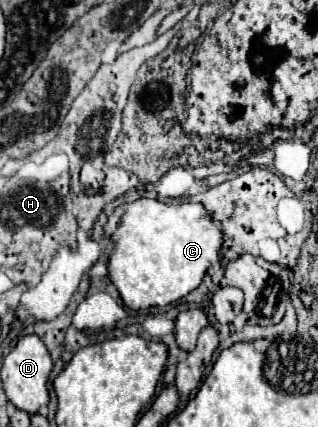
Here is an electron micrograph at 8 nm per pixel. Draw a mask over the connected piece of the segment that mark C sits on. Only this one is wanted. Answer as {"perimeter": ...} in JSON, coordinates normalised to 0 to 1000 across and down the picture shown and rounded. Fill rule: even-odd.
{"perimeter":[[[434,466],[421,475],[390,480],[384,489],[390,499],[377,508],[371,536],[346,546],[340,541],[346,518],[340,518],[327,541],[365,564],[358,593],[340,607],[346,653],[365,667],[390,714],[412,726],[516,719],[553,710],[560,700],[585,696],[597,681],[629,672],[660,625],[692,625],[692,607],[698,607],[692,583],[704,569],[704,550],[635,475],[516,475],[497,466]]]}

